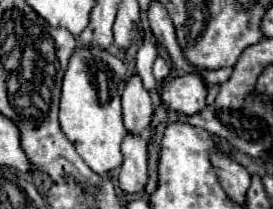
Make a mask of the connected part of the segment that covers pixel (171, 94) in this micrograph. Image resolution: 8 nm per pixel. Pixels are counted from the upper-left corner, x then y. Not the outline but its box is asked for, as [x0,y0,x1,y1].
[158,74,206,114]

